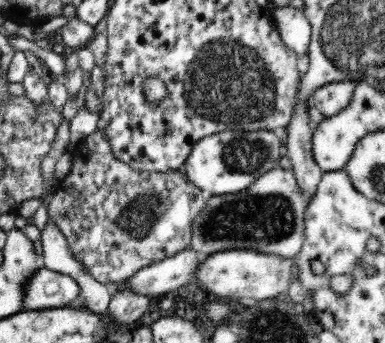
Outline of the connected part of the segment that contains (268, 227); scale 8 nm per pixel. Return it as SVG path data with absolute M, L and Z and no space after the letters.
M280 167L269 169L243 191L205 196L203 209L197 211L197 217L189 225L190 249L198 254L199 262L203 262L213 253L235 249L249 249L262 255L273 255L283 259L296 257L305 244L304 211L307 204L307 198L301 196L301 189L297 186L295 174L291 170Z

